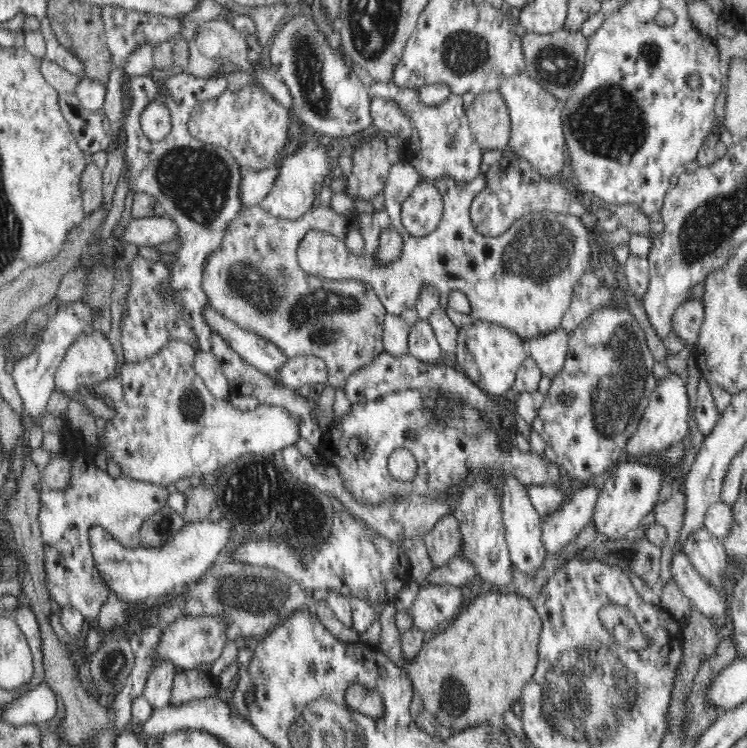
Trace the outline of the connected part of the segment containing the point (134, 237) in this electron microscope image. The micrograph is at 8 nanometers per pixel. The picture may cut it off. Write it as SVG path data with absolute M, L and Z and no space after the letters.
M155 212L146 218L132 218L123 231L120 243L157 246L176 238L176 223L164 212Z

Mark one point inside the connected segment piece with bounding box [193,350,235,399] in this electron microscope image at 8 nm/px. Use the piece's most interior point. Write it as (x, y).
(206, 365)

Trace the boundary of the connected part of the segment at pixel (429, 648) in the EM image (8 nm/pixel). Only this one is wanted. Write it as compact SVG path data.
M492 591L481 594L463 607L442 632L430 634L416 658L408 661L405 673L420 694L425 709L436 722L454 732L461 732L481 723L501 721L506 710L520 698L524 686L532 680L537 662L542 620L534 603L521 593L501 594Z

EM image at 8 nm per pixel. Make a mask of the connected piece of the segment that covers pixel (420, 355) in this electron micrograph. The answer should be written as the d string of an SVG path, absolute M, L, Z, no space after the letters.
M418 320L410 327L408 335L409 353L425 363L436 363L440 356L440 345L432 325L427 320Z

